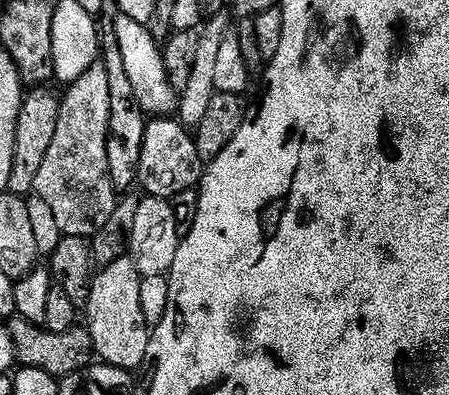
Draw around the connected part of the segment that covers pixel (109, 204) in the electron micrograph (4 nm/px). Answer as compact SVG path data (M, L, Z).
M105 63L92 64L65 91L59 124L55 124L55 141L39 167L39 176L35 176L35 194L51 208L64 237L92 239L107 224L119 201L107 164L111 87L107 85Z

